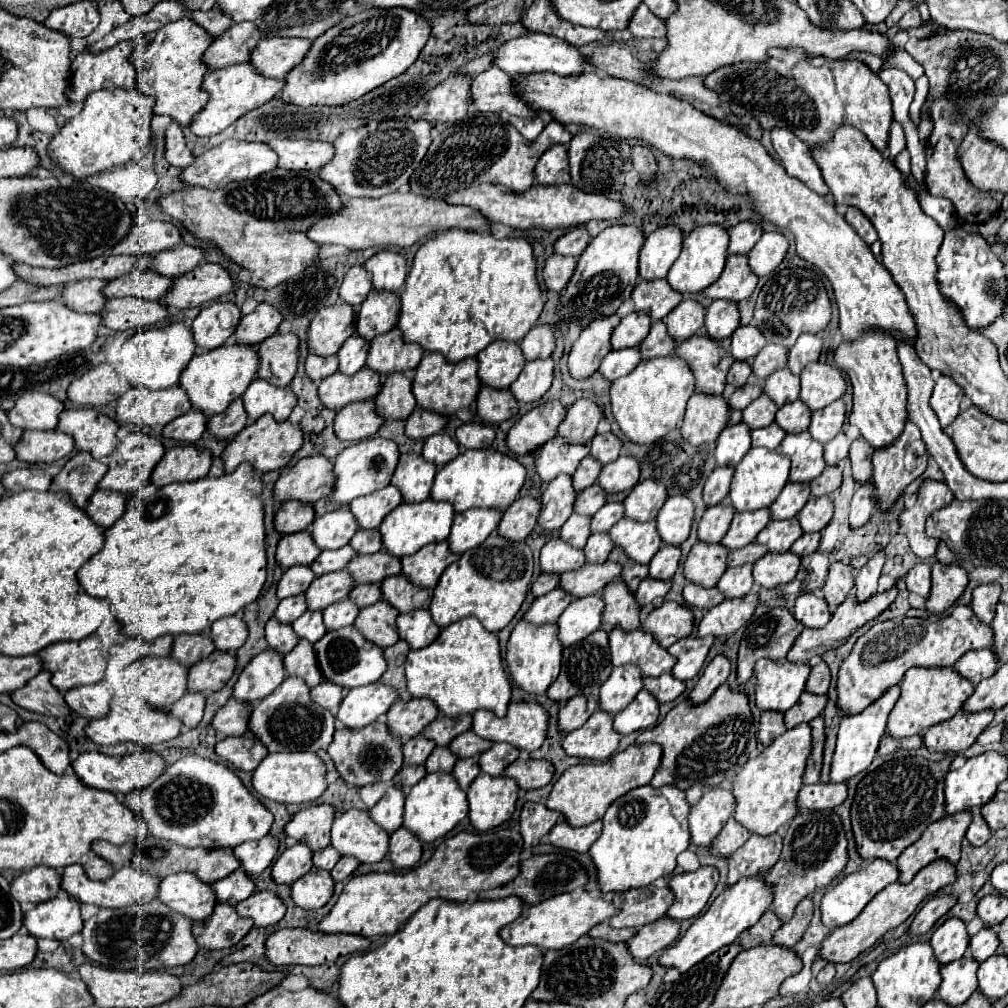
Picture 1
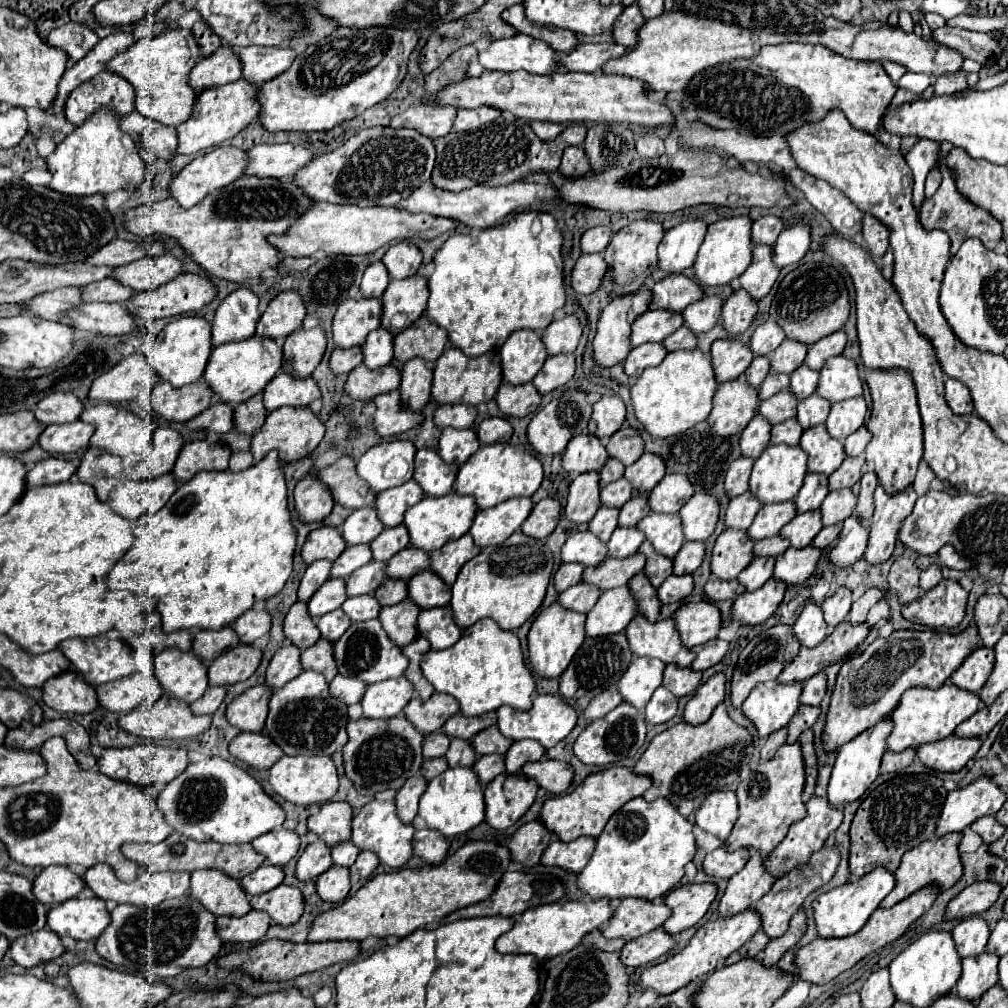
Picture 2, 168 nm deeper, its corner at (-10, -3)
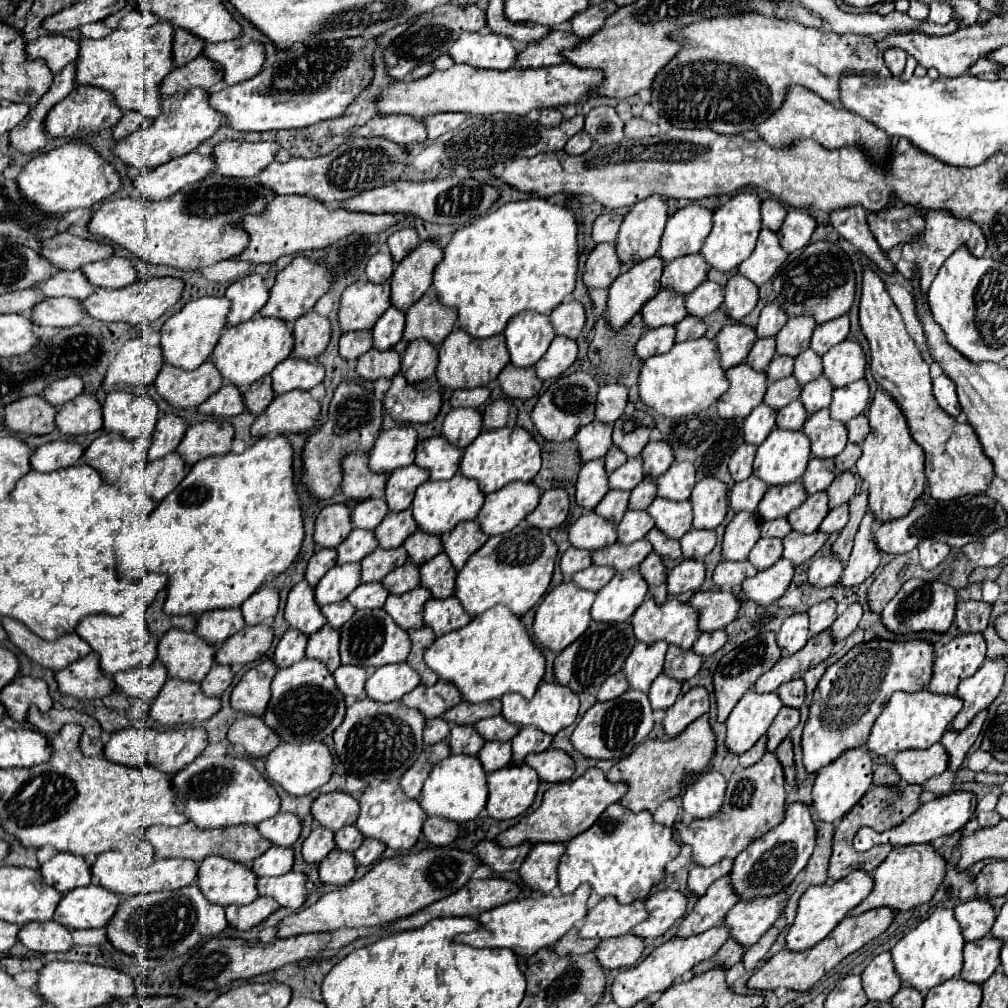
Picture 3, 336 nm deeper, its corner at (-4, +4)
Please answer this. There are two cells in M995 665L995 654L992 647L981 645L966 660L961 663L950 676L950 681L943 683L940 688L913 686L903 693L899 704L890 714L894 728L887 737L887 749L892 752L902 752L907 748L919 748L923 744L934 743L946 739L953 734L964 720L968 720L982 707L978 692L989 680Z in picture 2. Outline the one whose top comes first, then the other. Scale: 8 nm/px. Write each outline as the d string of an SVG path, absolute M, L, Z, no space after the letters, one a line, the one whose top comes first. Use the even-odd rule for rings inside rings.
M981 645L953 672L950 682L959 688L978 693L989 680L994 665L994 650Z
M947 681L940 688L913 686L903 693L899 704L890 714L894 728L887 737L887 749L892 752L902 752L907 748L919 748L923 744L934 743L946 739L953 734L964 720L968 720L982 707L978 693L970 692Z

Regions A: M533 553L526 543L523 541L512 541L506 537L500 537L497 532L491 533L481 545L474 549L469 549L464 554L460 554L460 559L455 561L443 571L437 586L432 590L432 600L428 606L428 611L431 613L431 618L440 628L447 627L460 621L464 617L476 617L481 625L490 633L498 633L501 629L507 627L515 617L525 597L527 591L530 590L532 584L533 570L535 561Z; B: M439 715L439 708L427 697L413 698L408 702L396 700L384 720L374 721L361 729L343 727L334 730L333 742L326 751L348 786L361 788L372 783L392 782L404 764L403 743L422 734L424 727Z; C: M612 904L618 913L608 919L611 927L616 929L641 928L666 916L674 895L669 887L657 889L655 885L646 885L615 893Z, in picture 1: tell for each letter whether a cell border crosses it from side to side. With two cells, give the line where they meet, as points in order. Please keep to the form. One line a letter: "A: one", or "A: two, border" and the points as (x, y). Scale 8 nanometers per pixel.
A: one
B: two, border (385, 720), (388, 729), (403, 742)
C: one

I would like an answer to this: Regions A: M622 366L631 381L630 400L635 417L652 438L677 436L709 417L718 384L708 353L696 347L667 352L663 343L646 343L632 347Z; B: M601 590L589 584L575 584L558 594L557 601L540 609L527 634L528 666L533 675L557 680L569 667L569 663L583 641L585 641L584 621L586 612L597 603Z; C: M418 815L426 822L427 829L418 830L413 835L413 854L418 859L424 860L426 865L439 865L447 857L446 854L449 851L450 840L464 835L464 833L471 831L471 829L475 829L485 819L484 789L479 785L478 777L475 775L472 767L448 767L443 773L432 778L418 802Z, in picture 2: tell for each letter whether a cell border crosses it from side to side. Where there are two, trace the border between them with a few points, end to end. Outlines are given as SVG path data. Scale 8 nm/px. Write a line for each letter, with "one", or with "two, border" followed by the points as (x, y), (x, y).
A: two, border (668, 352), (658, 364), (647, 367), (631, 381)
B: two, border (555, 601), (562, 607), (585, 614)
C: two, border (427, 829), (430, 828), (438, 831), (449, 840)

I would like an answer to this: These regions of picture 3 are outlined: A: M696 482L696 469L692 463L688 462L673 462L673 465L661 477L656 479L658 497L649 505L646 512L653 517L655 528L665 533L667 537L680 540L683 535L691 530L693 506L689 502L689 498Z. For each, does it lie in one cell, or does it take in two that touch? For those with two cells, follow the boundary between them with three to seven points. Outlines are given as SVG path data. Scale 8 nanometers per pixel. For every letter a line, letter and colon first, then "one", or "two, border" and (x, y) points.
A: two, border (658, 497), (662, 496), (672, 500), (688, 500)

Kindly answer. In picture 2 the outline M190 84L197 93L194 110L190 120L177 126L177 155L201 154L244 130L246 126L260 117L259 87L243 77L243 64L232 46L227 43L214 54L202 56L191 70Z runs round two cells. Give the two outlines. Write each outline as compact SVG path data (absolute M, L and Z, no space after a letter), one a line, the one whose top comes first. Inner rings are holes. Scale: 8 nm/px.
M227 43L216 50L214 54L202 56L191 70L190 84L195 92L219 87L235 82L243 77L243 64L232 46Z
M245 77L223 84L219 87L203 90L196 96L194 110L190 120L177 126L178 137L177 155L201 154L226 140L233 139L234 136L244 130L246 126L260 117L260 102L258 99L259 87L251 84Z

